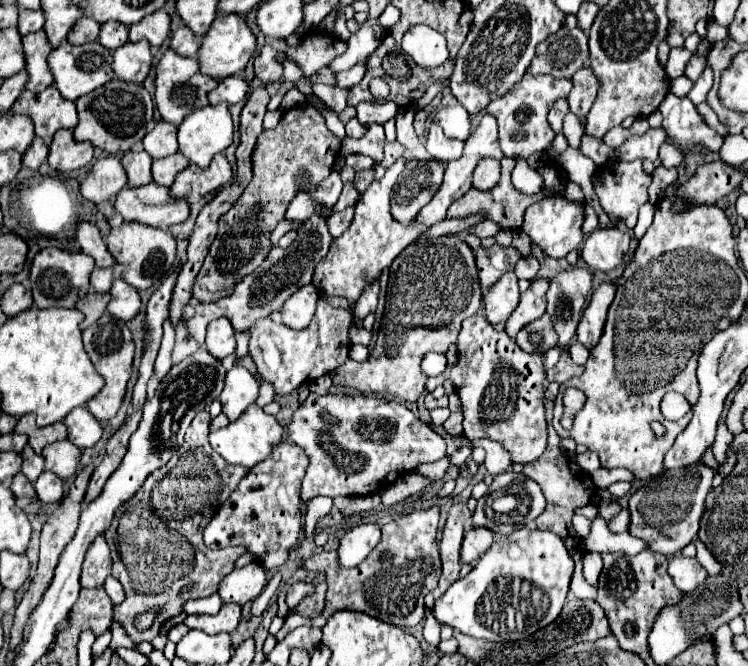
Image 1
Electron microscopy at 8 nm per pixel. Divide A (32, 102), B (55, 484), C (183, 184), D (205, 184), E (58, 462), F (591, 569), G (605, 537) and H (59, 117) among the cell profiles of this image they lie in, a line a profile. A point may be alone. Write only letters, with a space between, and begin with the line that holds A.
A H
B
C D
E
F
G

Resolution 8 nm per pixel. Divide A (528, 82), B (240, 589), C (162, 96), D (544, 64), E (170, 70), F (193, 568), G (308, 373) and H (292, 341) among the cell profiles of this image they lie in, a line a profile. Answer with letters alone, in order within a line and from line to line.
A
B
C E
D
F
G H

